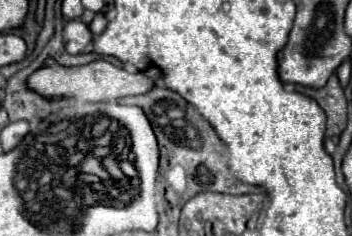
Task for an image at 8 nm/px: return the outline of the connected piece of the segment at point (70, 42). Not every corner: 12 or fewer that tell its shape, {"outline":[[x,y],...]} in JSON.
{"outline":[[81,19],[67,21],[63,43],[77,55],[89,47],[93,35]]}

